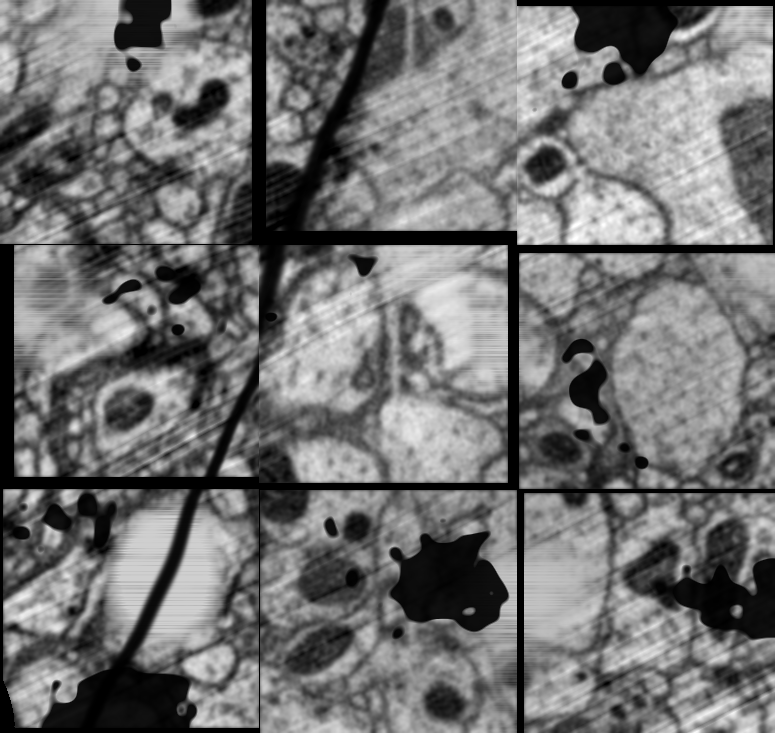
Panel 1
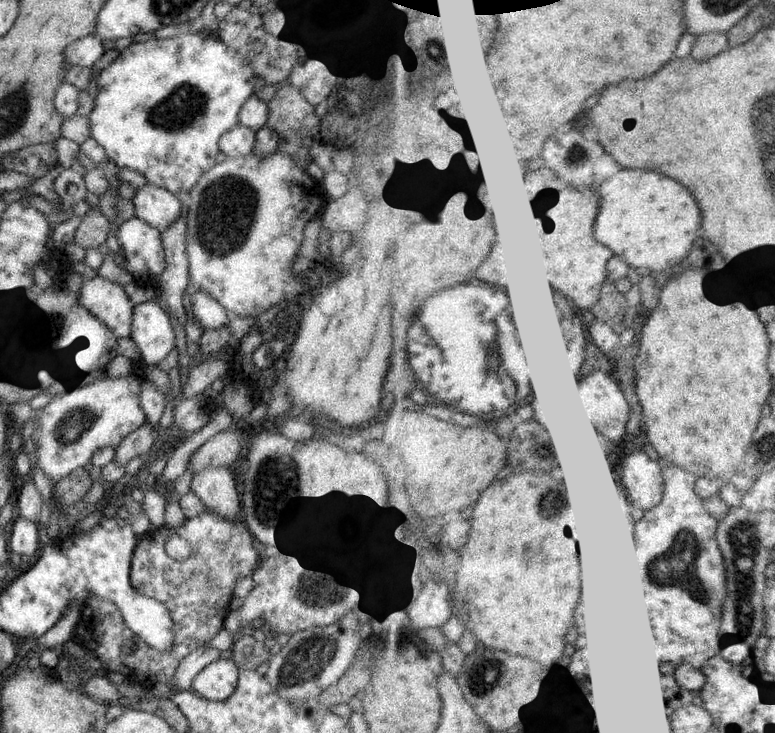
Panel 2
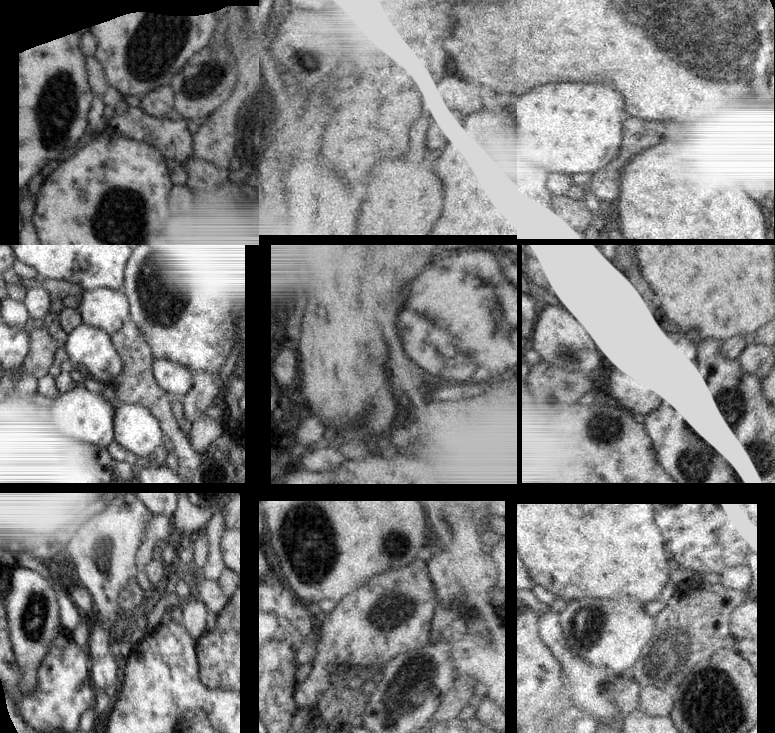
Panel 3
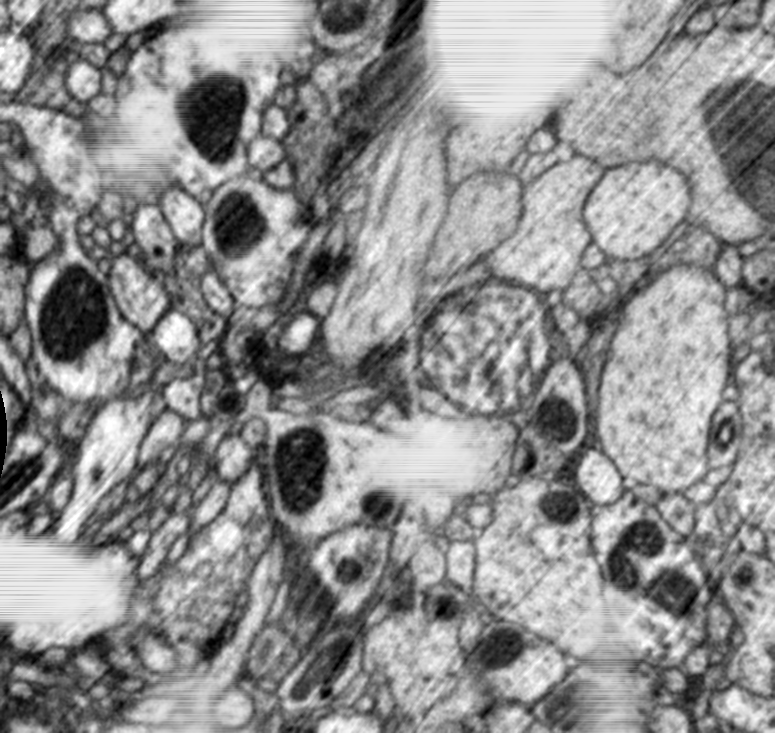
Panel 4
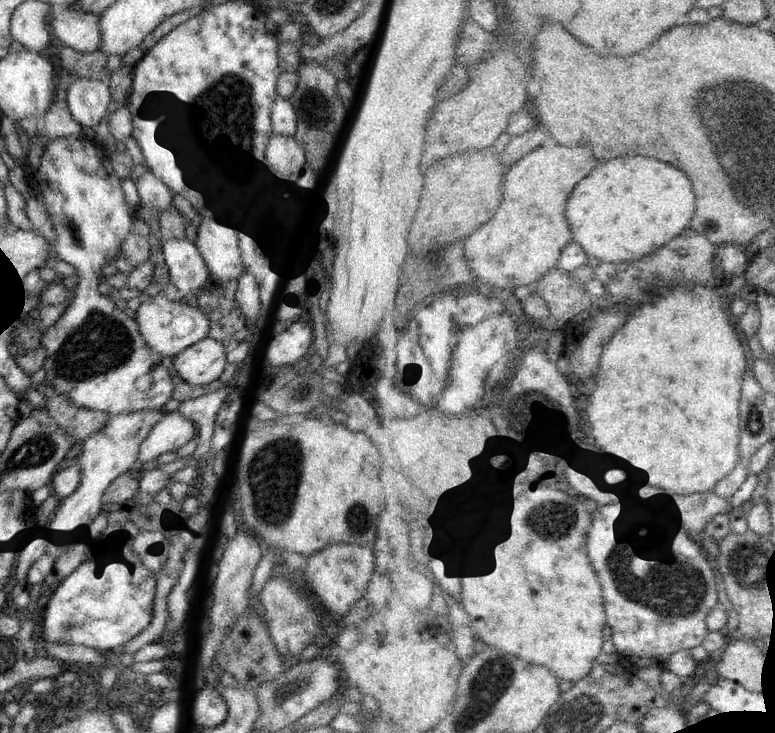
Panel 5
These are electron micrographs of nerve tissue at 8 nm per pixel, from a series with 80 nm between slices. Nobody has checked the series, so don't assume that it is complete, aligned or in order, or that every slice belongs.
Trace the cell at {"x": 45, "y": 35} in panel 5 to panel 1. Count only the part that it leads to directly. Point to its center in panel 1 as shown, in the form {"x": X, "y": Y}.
{"x": 37, "y": 7}

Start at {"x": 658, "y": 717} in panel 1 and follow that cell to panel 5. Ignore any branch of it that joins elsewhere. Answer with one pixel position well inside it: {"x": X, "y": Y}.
{"x": 668, "y": 726}

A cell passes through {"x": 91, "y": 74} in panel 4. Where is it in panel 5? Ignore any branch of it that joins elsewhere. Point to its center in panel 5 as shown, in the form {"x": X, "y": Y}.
{"x": 86, "y": 101}

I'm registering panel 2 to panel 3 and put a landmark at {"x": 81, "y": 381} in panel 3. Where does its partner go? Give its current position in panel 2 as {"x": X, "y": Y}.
{"x": 120, "y": 269}

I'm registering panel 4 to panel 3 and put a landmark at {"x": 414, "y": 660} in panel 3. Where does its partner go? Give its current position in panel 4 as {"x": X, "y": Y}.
{"x": 346, "y": 632}

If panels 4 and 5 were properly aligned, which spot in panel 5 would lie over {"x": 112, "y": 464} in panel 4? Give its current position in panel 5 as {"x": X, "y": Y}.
{"x": 115, "y": 460}

